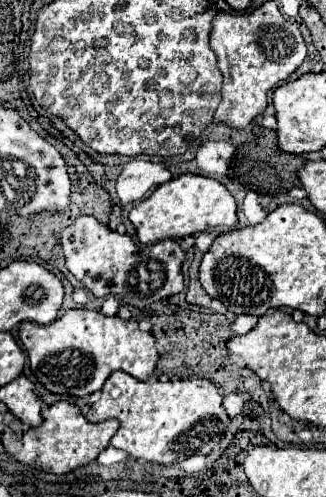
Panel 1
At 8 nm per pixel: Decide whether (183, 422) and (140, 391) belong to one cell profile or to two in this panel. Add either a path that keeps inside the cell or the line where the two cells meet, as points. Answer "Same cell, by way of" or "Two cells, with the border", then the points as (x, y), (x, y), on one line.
Same cell, by way of (175, 409)

